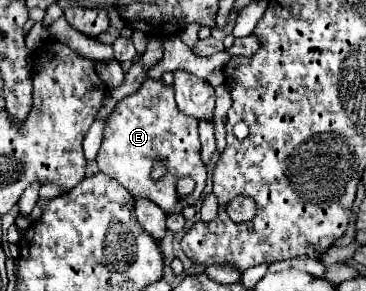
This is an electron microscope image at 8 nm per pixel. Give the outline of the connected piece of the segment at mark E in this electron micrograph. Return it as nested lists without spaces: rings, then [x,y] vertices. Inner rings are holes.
[[[147,77],[143,85],[135,93],[121,99],[109,115],[103,143],[97,153],[99,171],[119,181],[133,195],[133,199],[147,197],[165,213],[181,213],[183,207],[195,205],[197,199],[201,199],[207,179],[207,167],[201,159],[197,127],[199,123],[193,117],[187,117],[177,109],[173,87]],[[155,161],[163,161],[163,165],[167,165],[167,173],[159,177],[159,181],[151,179]],[[183,177],[191,177],[195,181],[195,189],[187,197],[177,193],[177,181]]]

